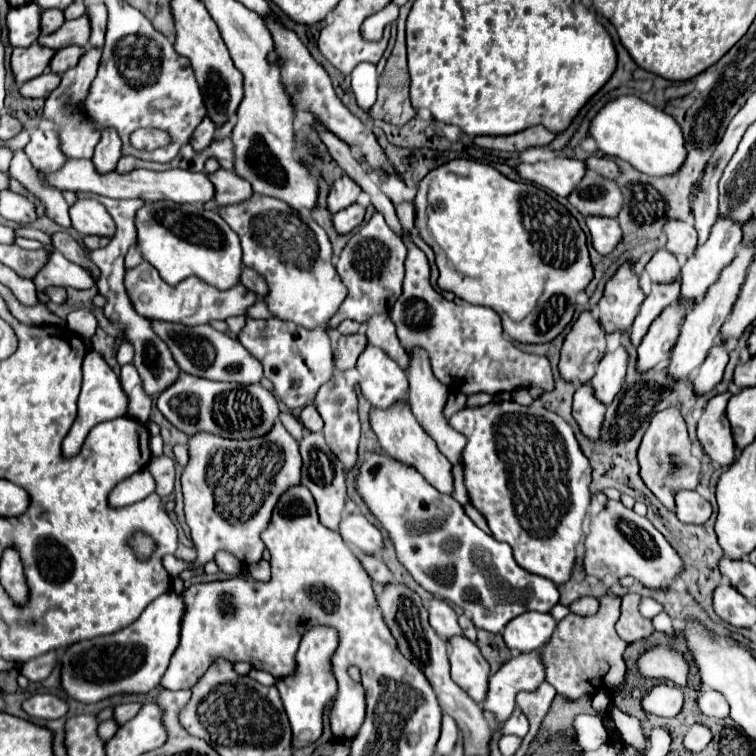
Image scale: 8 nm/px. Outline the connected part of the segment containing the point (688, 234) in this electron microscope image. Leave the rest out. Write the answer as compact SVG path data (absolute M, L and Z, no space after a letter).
M670 219L664 225L664 233L668 237L666 249L680 259L686 259L696 249L696 229L692 223L684 223L678 219Z

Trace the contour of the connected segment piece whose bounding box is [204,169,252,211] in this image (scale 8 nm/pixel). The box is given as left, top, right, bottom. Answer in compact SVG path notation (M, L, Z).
M218 169L214 175L208 177L214 185L214 199L208 201L204 207L218 211L224 205L236 205L240 201L246 201L252 191L248 191L248 183L244 183L244 179L236 179L236 175L232 175L232 171L224 171Z

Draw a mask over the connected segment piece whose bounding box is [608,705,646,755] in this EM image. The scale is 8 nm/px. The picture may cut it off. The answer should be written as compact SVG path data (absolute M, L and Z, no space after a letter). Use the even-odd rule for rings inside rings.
M610 705L608 711L612 713L614 727L622 733L622 739L626 741L626 745L634 747L636 753L642 755L644 749L646 749L646 737L644 737L644 731L642 731L642 723L636 717L618 711L614 705Z

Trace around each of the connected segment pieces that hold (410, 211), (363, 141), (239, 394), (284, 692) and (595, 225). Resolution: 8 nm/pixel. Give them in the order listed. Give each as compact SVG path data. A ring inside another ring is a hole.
M400 205L396 207L396 213L400 215L404 227L408 227L408 231L414 231L414 205Z
M266 19L266 23L268 23L268 29L272 31L274 43L276 43L276 51L270 55L270 59L274 59L276 55L284 59L282 79L284 79L284 85L286 85L286 89L290 91L290 95L292 95L292 99L294 99L294 107L296 107L296 109L312 109L312 113L316 115L316 119L320 119L320 123L324 123L334 135L338 135L340 139L344 139L348 145L352 145L352 143L360 145L358 157L362 157L368 165L372 165L372 167L382 167L382 169L386 169L390 175L396 175L396 173L386 165L386 155L382 153L380 145L376 143L376 137L372 135L370 127L364 125L364 123L360 123L360 119L356 119L356 117L344 107L344 103L336 97L328 73L324 71L324 67L322 67L320 63L316 63L316 61L312 59L310 51L302 45L302 41L298 39L298 35L296 35L294 31L286 29L284 25L276 23L274 19Z
M180 375L180 379L158 397L156 407L162 415L188 437L196 433L212 433L224 439L256 439L270 433L280 417L276 397L262 385L218 383L208 379L196 379L192 375Z
M324 625L310 627L300 641L294 673L276 679L276 689L280 691L284 711L292 725L292 747L294 749L306 747L322 735L324 707L332 701L332 697L338 691L338 683L332 673L332 655L336 653L336 649L338 649L338 633L334 627L324 627Z
M588 215L586 227L590 229L592 245L600 255L608 255L620 241L622 231L614 217L602 217L602 215Z

